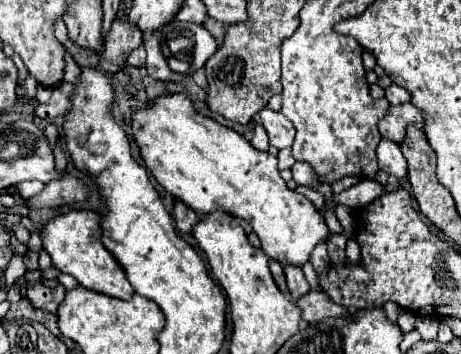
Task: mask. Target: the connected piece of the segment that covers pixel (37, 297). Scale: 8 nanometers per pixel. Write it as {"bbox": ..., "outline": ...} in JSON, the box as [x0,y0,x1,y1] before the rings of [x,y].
{"bbox":[24,271,64,313],"outline":[[[32,271],[24,275],[28,287],[26,287],[26,297],[28,301],[42,311],[50,311],[56,313],[60,301],[64,299],[64,285],[56,285],[56,287],[46,287],[40,283],[40,271]]]}

